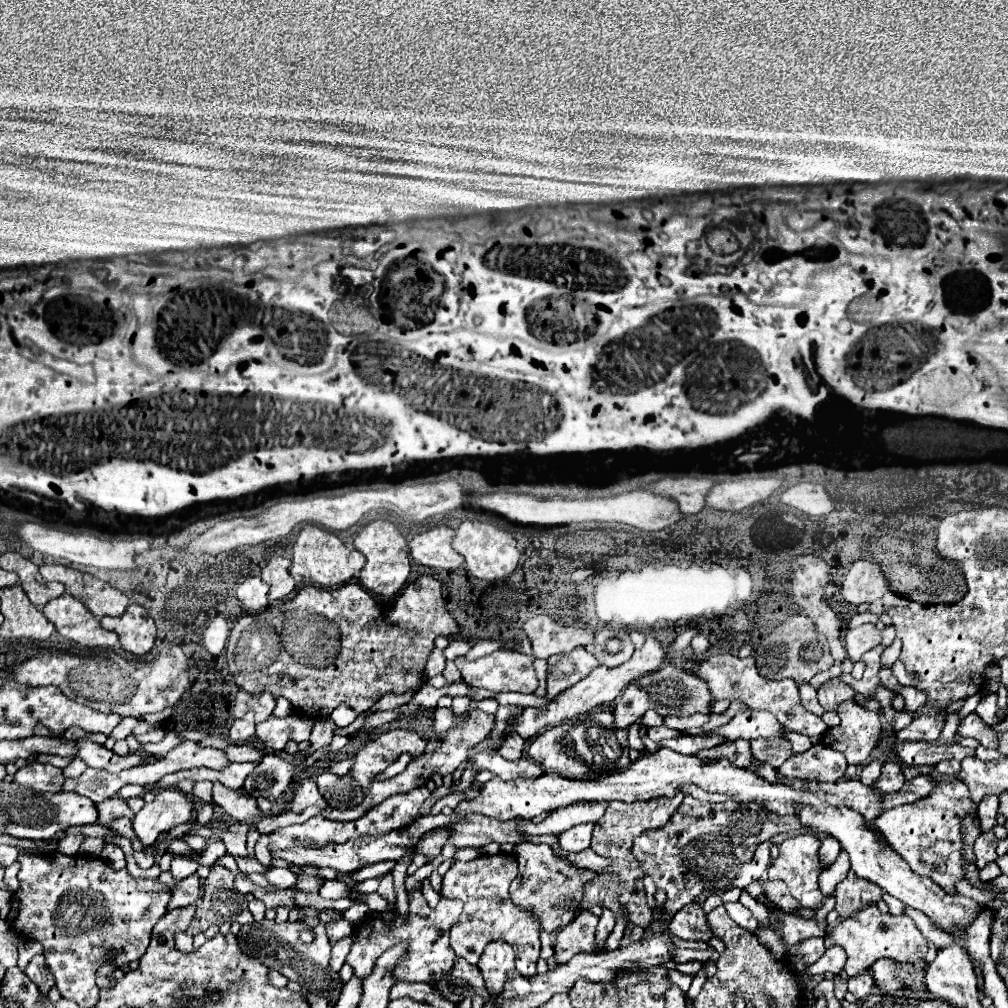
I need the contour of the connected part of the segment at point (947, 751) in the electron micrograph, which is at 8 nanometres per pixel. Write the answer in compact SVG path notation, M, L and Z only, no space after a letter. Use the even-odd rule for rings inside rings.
M900 742L892 748L896 752L896 756L900 758L900 762L904 766L934 766L940 760L964 760L968 756L974 756L974 748L966 748L960 744L928 744L928 742L920 742L920 744L908 744L908 742Z

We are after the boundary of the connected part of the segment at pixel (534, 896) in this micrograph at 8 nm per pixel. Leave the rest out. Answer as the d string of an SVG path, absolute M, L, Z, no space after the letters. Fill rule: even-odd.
M518 844L514 846L514 856L518 860L518 876L510 886L512 900L524 910L532 910L540 918L542 930L546 932L554 932L566 926L574 918L576 908L580 906L580 896L584 896L584 884L588 884L592 876L598 876L598 872L580 868L570 860L556 856L548 844Z

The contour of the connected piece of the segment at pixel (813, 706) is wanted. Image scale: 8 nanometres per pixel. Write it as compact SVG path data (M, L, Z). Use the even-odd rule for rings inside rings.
M802 682L799 692L804 708L817 716L822 716L825 711L818 702L817 691L808 682Z

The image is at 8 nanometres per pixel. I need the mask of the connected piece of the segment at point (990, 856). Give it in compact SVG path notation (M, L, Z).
M980 832L980 836L974 842L974 856L978 868L984 868L988 862L994 862L998 858L996 846L998 846L998 838L992 832Z

